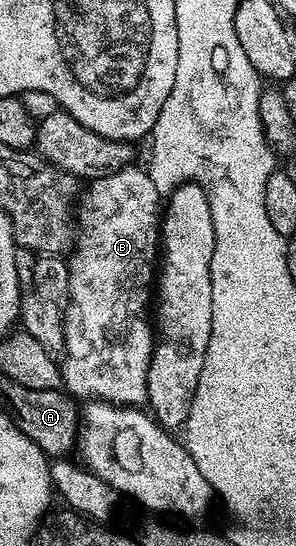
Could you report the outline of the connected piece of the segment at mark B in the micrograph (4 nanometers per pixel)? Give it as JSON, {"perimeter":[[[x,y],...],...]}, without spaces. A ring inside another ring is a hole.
{"perimeter":[[[129,165],[91,178],[77,200],[76,242],[72,248],[74,256],[68,259],[70,286],[62,325],[64,354],[60,359],[62,382],[71,396],[82,401],[102,400],[127,407],[147,402],[146,378],[156,342],[152,326],[152,288],[160,259],[164,214],[163,196],[159,195],[149,170],[142,168],[141,171],[136,166]]]}

